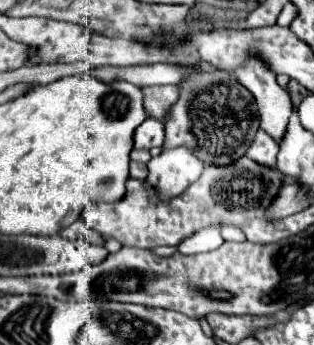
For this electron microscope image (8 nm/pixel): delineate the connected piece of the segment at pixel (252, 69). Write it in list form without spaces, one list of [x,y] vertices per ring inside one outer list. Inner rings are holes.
[[[252,57],[236,67],[234,75],[256,97],[260,127],[276,141],[282,141],[286,123],[292,115],[292,101],[290,95],[278,87],[274,71],[270,71],[270,67],[260,59]]]

